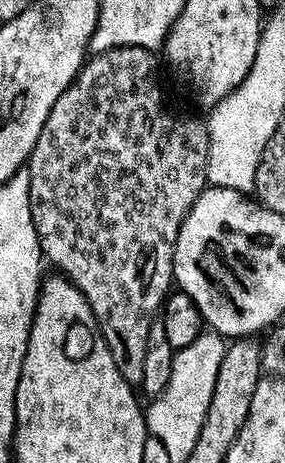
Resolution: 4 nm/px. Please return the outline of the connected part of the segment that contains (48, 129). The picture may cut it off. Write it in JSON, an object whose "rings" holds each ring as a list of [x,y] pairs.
{"rings":[[[114,46],[111,50],[105,50],[99,54],[87,57],[81,70],[74,77],[73,82],[56,104],[52,104],[52,112],[48,112],[48,120],[44,120],[44,128],[36,140],[36,144],[30,153],[28,169],[30,183],[28,184],[28,196],[30,197],[30,211],[32,212],[32,224],[36,228],[36,236],[40,240],[43,259],[54,265],[65,277],[73,282],[76,288],[88,300],[92,312],[96,316],[98,326],[102,330],[104,340],[112,352],[112,360],[116,364],[116,372],[124,376],[129,386],[141,387],[144,376],[144,355],[148,345],[148,328],[159,317],[163,302],[150,302],[150,286],[158,282],[158,270],[162,270],[162,278],[174,282],[174,245],[178,239],[178,233],[182,222],[186,219],[186,213],[192,208],[192,204],[202,195],[208,183],[206,180],[206,161],[208,160],[208,148],[210,147],[210,131],[207,123],[198,118],[189,118],[186,114],[173,114],[166,107],[162,99],[162,86],[158,83],[158,62],[151,51],[143,46]]]}

